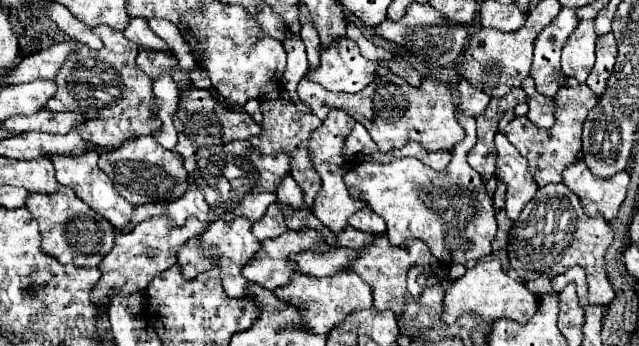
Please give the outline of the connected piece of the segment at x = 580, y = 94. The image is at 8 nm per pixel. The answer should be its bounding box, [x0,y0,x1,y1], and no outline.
[503,79,597,187]

